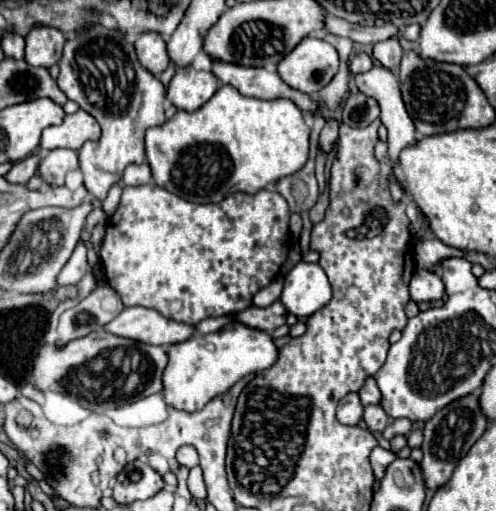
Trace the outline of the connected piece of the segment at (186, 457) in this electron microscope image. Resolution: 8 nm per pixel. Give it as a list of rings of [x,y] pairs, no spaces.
[[[180,447],[177,451],[177,461],[191,469],[197,465],[197,451],[193,447]]]

